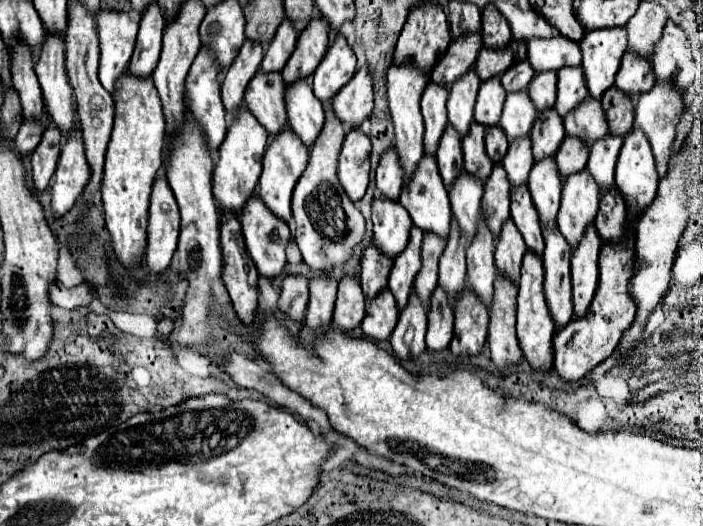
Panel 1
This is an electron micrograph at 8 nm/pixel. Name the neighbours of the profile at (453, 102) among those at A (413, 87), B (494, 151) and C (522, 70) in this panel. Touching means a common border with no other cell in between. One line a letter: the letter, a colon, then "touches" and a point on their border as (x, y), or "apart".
A: apart
B: apart
C: apart

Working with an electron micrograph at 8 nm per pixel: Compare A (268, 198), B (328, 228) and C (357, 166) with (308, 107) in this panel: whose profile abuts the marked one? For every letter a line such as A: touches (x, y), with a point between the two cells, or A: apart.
A: touches (297, 137)
B: touches (322, 126)
C: apart

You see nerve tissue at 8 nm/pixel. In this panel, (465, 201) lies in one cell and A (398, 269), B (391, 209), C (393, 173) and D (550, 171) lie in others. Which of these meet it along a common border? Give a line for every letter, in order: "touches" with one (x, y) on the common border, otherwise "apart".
A: apart
B: apart
C: apart
D: apart

